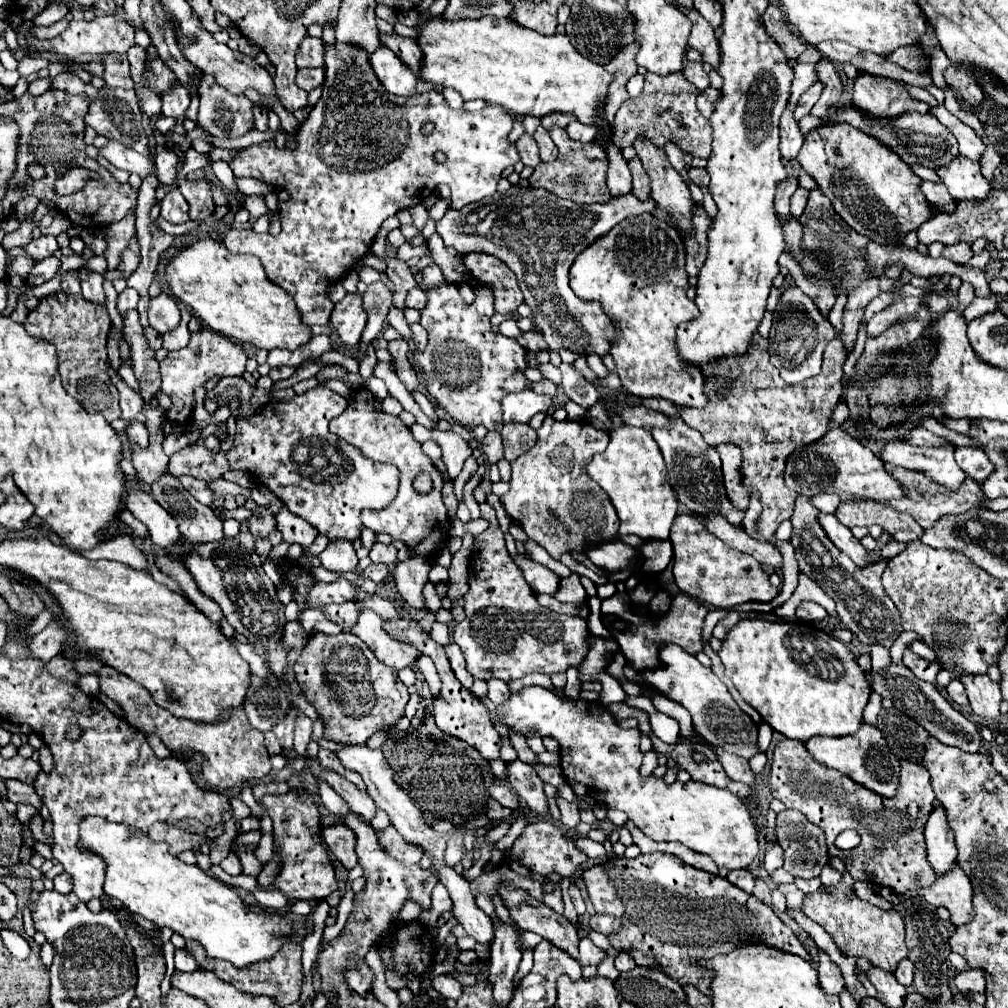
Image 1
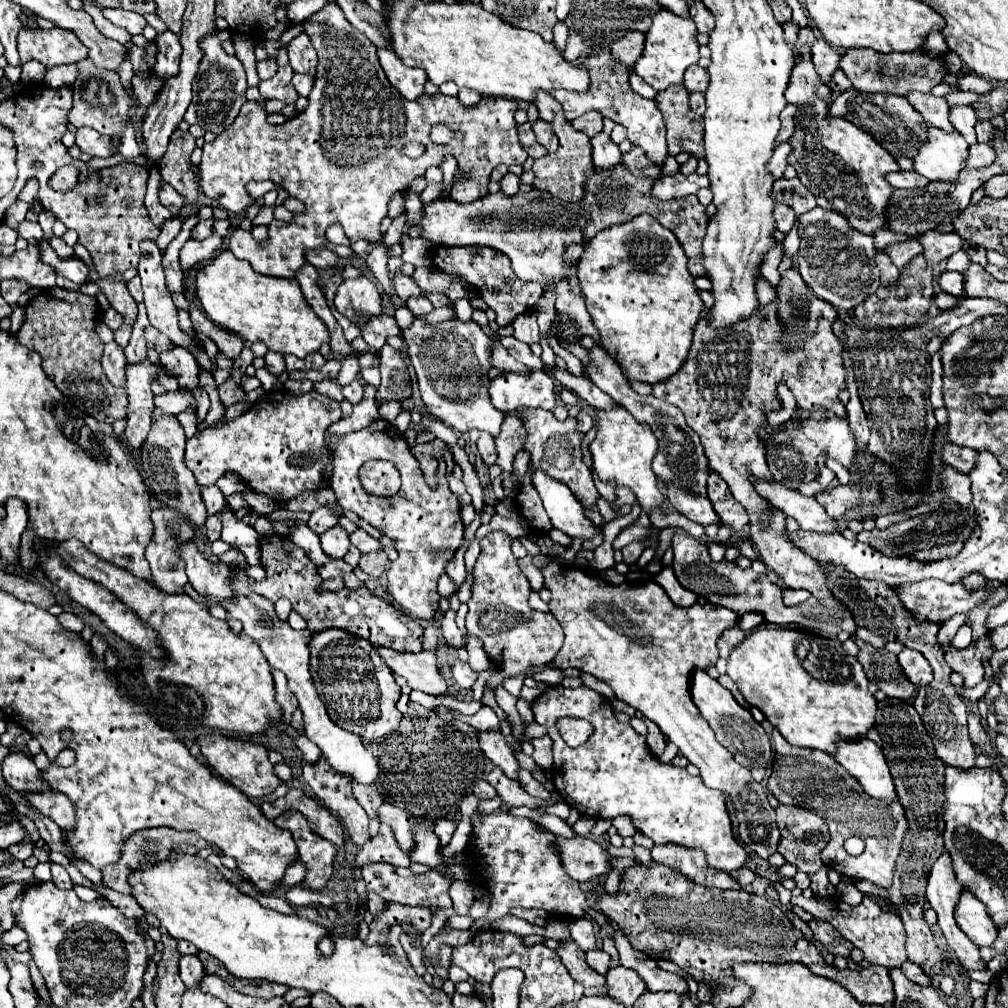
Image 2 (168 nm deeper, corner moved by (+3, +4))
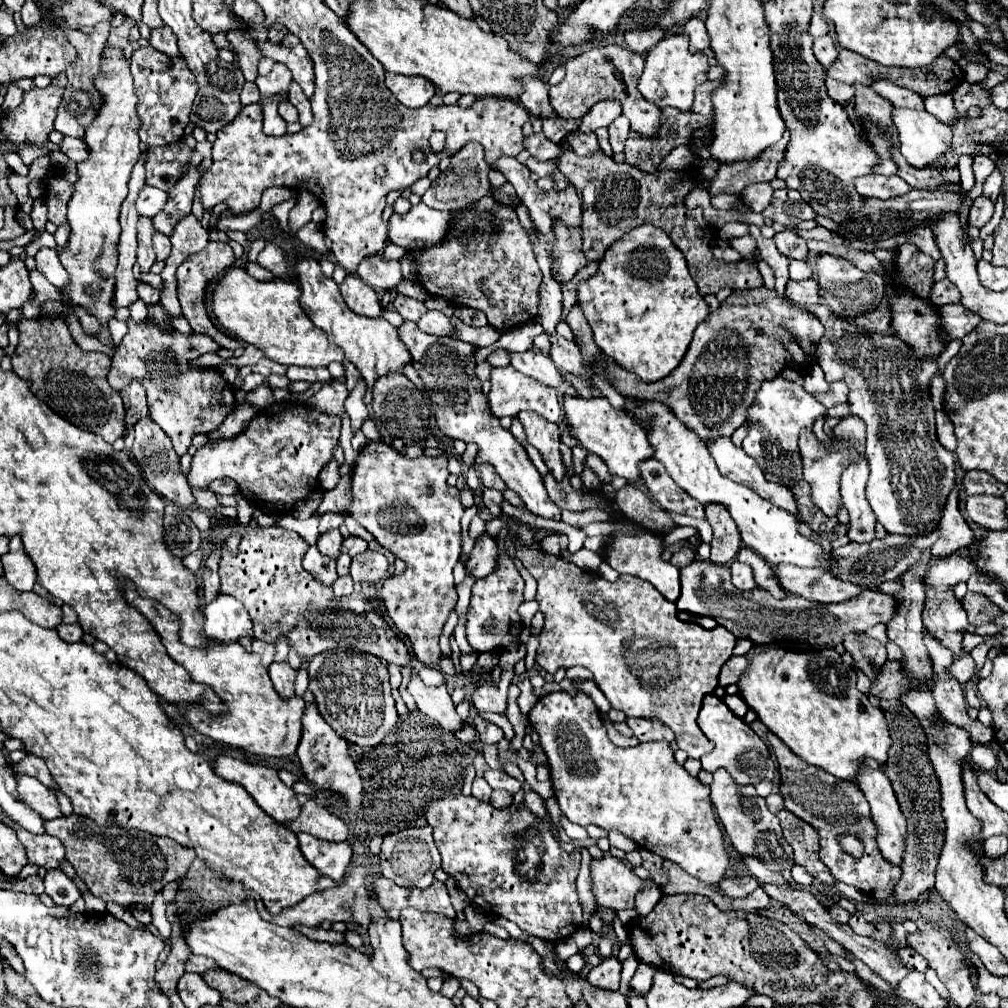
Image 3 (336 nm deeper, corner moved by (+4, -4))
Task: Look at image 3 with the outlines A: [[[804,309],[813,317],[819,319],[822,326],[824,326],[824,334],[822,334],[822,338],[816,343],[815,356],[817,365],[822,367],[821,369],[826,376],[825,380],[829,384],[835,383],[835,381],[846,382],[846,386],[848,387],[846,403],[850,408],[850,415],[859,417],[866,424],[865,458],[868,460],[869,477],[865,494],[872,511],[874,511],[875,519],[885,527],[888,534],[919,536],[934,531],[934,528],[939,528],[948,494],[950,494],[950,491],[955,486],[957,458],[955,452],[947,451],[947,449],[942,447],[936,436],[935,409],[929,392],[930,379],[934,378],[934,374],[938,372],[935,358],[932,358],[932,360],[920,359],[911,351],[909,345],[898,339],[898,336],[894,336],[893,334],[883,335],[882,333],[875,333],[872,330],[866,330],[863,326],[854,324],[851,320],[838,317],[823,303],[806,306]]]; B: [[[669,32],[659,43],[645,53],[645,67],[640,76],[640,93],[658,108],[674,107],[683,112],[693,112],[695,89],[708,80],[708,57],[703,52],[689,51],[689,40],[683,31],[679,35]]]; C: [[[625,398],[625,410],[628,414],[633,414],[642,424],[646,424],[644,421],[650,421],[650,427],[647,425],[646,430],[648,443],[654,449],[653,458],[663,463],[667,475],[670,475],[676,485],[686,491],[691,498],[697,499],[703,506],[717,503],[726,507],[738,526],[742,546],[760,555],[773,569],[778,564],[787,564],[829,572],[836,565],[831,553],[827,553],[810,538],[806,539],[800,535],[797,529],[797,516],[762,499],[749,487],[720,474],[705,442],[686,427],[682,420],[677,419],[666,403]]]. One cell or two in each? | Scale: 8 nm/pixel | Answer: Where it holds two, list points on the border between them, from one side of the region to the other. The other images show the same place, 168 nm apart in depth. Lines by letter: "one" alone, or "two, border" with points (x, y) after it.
A: one
B: one
C: one

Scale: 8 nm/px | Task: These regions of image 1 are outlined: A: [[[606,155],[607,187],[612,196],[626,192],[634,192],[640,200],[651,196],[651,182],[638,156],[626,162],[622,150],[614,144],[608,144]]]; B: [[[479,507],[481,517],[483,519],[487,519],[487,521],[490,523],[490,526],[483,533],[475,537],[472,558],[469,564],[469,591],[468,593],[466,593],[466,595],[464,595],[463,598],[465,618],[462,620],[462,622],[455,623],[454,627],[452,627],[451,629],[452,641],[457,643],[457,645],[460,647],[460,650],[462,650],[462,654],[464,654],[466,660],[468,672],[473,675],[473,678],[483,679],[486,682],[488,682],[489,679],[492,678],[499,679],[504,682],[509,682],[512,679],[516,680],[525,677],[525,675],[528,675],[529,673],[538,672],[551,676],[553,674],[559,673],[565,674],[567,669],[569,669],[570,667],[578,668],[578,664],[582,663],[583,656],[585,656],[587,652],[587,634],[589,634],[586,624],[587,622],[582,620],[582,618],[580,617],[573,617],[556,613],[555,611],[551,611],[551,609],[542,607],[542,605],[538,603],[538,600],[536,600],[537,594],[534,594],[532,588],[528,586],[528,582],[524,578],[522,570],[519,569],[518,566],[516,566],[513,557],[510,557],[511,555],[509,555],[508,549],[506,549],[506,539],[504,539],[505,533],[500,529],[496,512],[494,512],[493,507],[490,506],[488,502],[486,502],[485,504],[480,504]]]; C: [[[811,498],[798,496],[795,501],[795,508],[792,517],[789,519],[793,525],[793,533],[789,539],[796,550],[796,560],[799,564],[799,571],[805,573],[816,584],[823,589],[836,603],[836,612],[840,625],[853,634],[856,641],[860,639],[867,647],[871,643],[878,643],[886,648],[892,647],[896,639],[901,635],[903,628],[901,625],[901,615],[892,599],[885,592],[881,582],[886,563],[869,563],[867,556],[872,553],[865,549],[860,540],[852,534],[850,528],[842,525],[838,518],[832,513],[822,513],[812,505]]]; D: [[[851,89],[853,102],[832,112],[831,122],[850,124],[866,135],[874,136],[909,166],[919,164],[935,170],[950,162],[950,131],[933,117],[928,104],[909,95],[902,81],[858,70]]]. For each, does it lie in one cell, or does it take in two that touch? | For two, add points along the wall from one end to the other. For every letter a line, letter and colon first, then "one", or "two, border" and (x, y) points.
A: two, border (627, 161), (630, 176), (632, 191)
B: one
C: two, border (819, 512), (817, 522), (825, 536), (857, 564), (862, 566), (870, 564)
D: two, border (853, 102), (858, 109), (874, 116), (888, 117), (906, 111), (929, 112)

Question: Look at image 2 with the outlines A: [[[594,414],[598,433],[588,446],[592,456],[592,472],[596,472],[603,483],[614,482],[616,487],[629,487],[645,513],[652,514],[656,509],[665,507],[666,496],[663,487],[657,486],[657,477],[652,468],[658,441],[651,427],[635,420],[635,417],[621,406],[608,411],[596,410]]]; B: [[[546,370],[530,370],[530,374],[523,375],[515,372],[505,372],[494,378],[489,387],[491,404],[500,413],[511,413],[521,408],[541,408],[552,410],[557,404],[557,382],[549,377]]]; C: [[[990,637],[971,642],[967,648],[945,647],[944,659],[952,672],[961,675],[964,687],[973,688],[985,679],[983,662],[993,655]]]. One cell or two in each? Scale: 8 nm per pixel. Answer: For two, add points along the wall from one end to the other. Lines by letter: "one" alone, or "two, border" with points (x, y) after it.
A: one
B: one
C: one

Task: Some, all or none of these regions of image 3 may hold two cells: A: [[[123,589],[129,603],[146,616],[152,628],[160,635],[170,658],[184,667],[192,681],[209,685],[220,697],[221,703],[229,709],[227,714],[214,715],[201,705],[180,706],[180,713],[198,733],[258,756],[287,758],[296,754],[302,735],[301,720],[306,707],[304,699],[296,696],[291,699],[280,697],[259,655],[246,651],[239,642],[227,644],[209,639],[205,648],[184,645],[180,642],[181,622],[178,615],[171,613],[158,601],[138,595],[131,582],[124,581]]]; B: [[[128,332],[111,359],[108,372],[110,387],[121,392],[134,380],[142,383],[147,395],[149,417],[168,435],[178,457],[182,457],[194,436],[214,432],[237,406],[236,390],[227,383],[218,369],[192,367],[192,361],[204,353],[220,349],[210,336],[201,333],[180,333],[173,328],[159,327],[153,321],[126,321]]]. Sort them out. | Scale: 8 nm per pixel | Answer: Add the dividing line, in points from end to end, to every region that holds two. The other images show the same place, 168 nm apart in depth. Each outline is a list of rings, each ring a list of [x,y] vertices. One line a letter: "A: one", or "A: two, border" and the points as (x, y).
A: one
B: one

